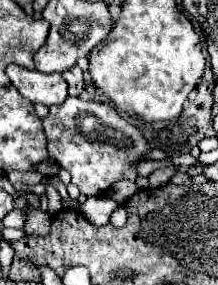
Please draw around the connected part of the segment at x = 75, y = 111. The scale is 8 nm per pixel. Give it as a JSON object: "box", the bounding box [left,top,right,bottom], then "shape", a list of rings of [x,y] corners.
{"box":[43,96,149,196],"shape":[[[69,96],[65,104],[49,108],[49,116],[43,118],[43,128],[49,140],[49,156],[71,172],[71,182],[85,196],[101,196],[123,178],[135,180],[133,164],[149,150],[141,132],[121,118],[113,106],[93,100]]]}

